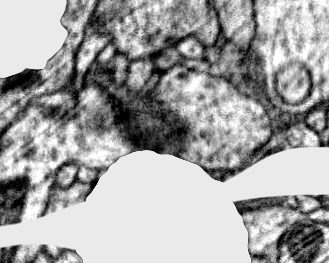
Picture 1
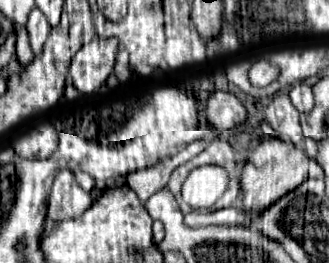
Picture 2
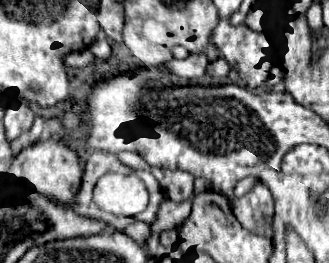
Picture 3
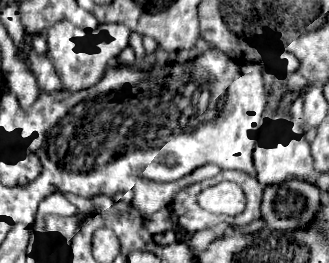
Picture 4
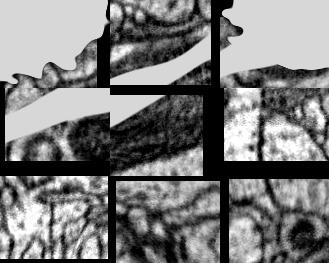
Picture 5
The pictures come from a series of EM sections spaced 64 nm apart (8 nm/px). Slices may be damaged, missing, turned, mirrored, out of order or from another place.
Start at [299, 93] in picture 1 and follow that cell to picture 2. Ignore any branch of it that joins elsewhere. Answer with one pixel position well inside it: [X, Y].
[262, 74]

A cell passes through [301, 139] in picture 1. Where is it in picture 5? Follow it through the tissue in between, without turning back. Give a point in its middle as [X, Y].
[317, 121]

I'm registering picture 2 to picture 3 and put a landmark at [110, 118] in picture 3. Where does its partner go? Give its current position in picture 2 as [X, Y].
[190, 103]

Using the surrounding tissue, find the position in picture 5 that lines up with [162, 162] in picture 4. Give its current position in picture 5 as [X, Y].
[167, 185]

